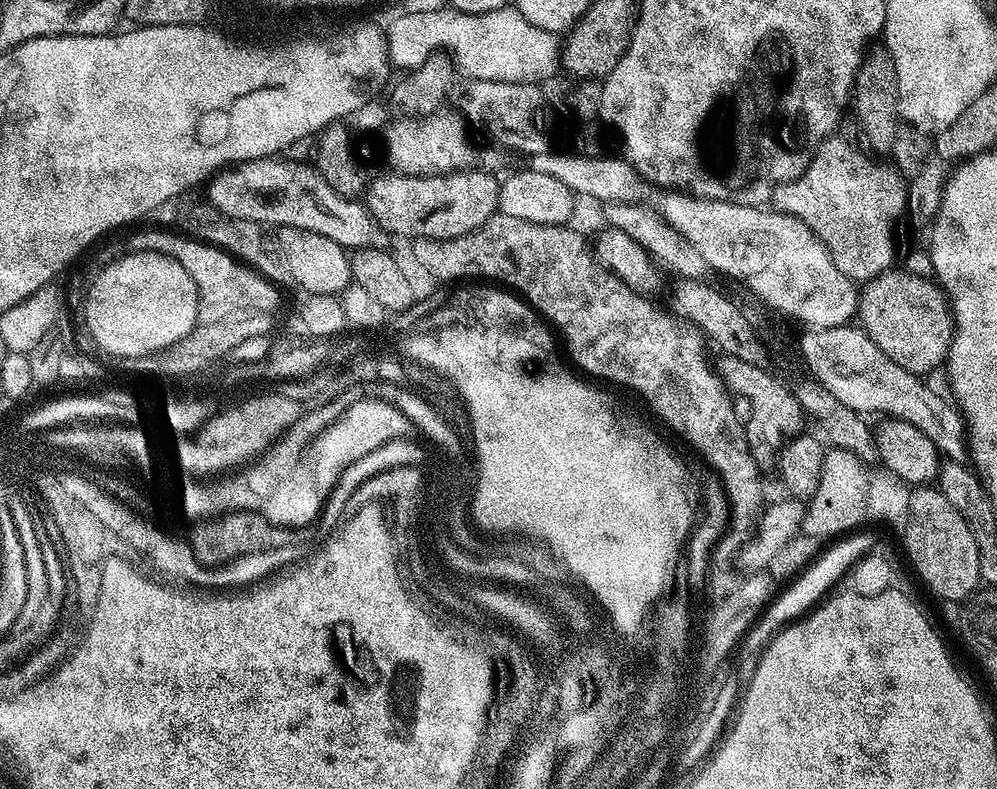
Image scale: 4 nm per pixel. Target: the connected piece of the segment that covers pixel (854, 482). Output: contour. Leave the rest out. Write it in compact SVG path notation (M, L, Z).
M829 447L825 451L817 493L806 504L803 535L813 536L816 540L831 541L863 525L860 523L865 522L868 515L867 488L870 477L868 468L869 465L854 454L850 454L850 450Z

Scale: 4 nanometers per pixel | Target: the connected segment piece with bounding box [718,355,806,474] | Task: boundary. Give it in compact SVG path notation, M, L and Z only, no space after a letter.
M721 355L719 357L718 371L725 388L733 397L745 396L748 399L748 420L744 424L744 433L750 454L754 462L760 467L761 473L768 474L768 471L777 467L780 454L789 441L801 435L803 424L806 424L806 417L798 398L788 387L783 379L771 376L771 371L758 366L750 366L750 362L742 362L742 358Z

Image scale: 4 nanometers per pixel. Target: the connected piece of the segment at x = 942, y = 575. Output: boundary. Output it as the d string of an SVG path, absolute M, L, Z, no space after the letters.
M918 486L911 491L911 498L908 506L908 517L906 528L900 533L902 540L902 552L906 556L907 563L910 564L916 560L916 563L910 566L913 573L920 575L920 580L943 602L959 602L965 600L971 592L977 591L981 583L980 571L978 570L978 548L974 542L974 536L969 530L968 523L954 510L946 496L942 495L940 490L934 486Z

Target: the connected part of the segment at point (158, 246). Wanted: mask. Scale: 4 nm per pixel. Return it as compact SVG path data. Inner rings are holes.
M155 226L156 228L148 228L145 232L136 232L133 236L128 236L124 241L120 244L120 252L127 254L129 252L157 252L158 254L162 254L163 256L169 256L170 258L174 258L174 262L178 262L182 266L182 270L186 270L186 274L190 274L190 278L194 282L194 286L196 287L196 293L198 294L198 298L200 299L200 314L199 319L202 320L205 316L208 316L208 320L216 320L216 316L224 316L224 312L232 312L232 308L248 308L248 304L252 304L252 308L268 308L268 304L277 304L281 303L282 298L280 297L280 292L275 288L274 285L271 284L270 281L267 280L257 269L253 267L249 267L247 263L243 263L238 260L235 256L232 256L231 253L225 252L220 247L217 247L214 244L204 243L199 238L191 238L188 236L179 236L176 232L168 232L172 230L165 230L163 227Z

